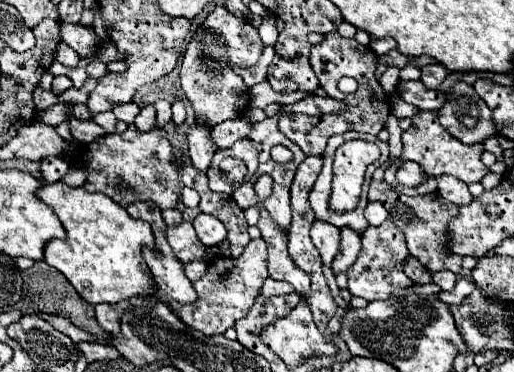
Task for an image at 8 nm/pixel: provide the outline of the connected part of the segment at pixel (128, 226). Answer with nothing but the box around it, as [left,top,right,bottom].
[36,182,156,304]

